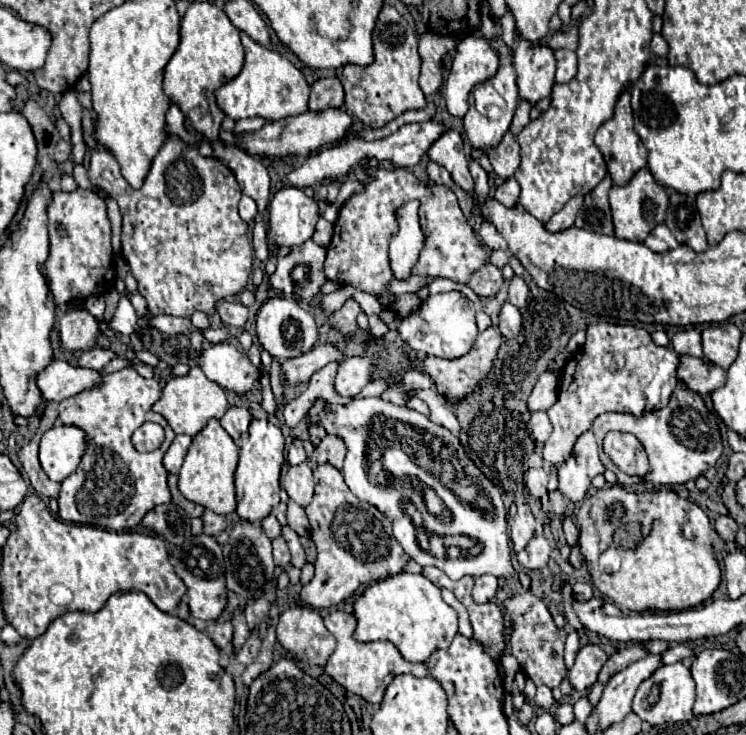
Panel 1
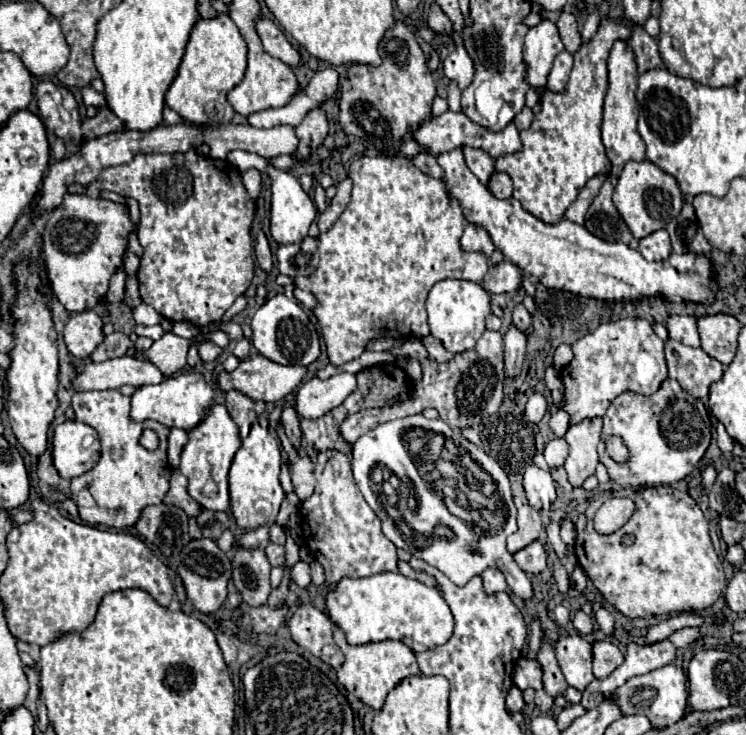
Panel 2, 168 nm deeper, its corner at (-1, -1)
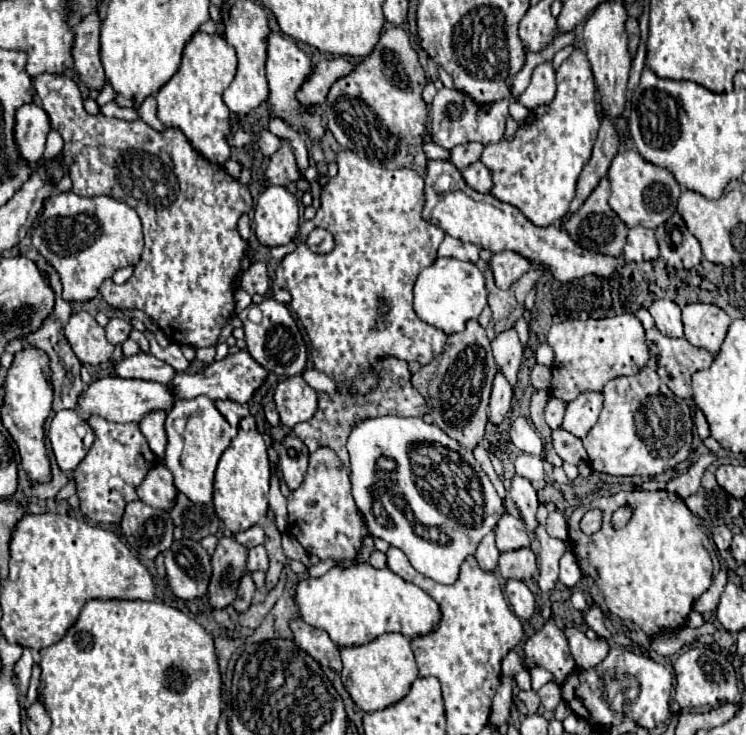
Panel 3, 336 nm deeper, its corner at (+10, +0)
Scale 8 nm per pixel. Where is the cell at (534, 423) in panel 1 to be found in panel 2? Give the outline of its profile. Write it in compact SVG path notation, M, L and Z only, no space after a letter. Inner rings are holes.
M558 408L556 414L552 414L552 418L550 418L550 428L552 428L552 432L554 432L556 436L564 436L566 430L568 430L568 426L570 426L568 412L564 412L562 408Z

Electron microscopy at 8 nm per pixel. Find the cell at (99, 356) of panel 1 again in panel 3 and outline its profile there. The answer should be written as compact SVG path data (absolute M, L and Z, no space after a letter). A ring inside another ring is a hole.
M111 319L109 323L107 323L107 327L105 327L105 333L107 333L107 341L111 343L111 345L119 345L119 343L123 343L127 337L129 337L129 331L131 331L133 327L131 327L131 323L127 323L125 319Z

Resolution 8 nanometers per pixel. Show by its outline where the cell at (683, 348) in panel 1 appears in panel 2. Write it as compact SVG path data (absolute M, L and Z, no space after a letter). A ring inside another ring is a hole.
M672 314L666 318L664 326L668 328L668 334L672 340L678 340L686 346L700 346L698 330L696 330L696 318L686 314Z

